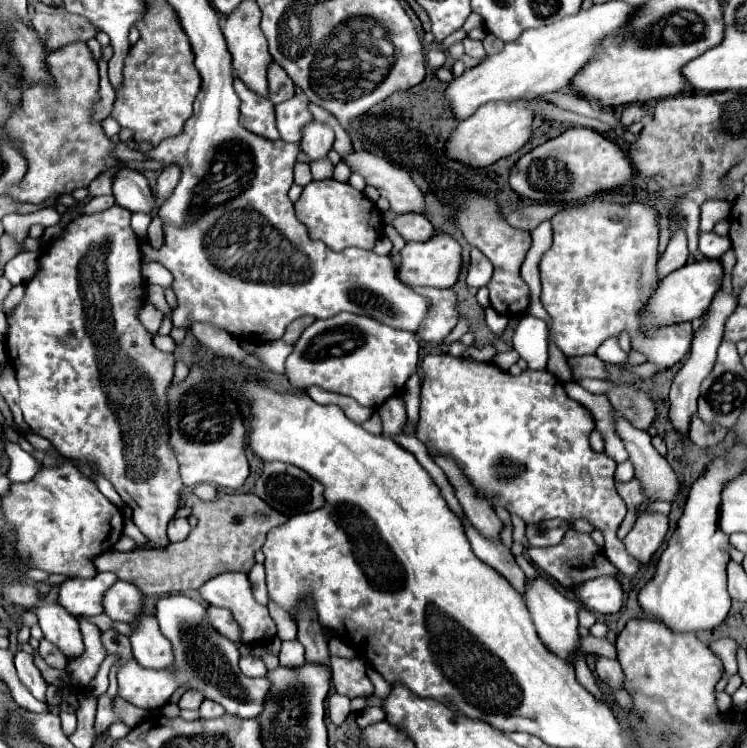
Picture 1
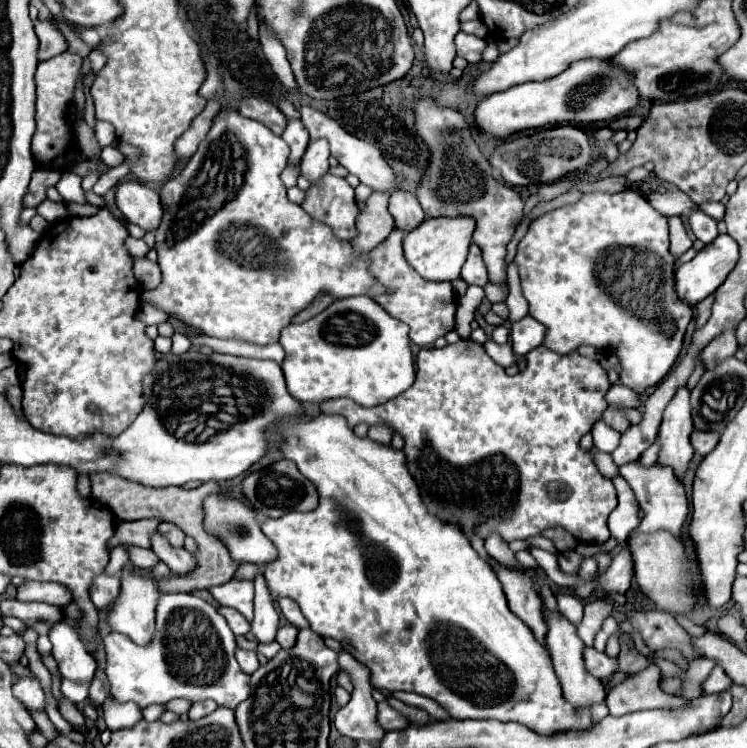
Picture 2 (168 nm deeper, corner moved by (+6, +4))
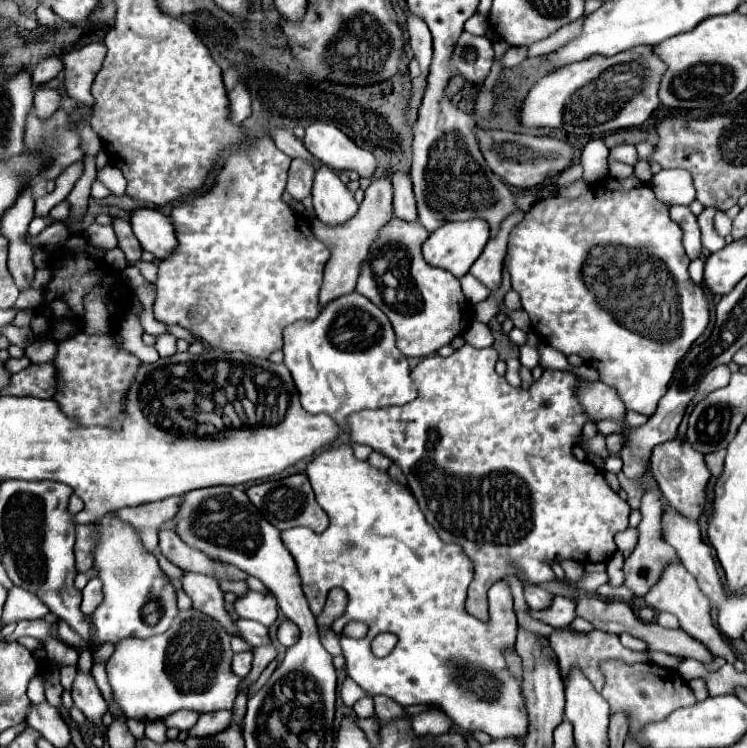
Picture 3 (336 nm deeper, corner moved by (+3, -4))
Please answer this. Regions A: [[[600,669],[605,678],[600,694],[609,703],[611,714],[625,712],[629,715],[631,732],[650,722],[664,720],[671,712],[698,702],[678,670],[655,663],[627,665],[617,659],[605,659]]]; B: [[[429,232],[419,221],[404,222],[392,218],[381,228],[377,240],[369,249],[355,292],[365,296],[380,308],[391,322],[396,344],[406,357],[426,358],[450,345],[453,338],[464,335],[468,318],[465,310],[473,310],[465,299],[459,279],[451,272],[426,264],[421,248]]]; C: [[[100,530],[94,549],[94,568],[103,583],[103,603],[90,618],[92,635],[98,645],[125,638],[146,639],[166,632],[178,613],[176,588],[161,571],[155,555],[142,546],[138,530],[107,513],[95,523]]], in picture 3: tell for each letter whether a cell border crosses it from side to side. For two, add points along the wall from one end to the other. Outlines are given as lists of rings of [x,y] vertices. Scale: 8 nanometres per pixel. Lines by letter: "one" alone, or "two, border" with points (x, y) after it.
A: one
B: one
C: one

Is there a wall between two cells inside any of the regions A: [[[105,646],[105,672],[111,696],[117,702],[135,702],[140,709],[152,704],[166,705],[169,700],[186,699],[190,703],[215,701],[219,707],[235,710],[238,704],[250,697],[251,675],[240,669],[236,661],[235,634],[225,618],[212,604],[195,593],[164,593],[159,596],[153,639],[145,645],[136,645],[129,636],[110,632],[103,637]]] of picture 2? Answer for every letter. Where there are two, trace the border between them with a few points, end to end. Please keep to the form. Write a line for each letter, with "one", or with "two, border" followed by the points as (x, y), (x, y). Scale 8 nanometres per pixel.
A: one

